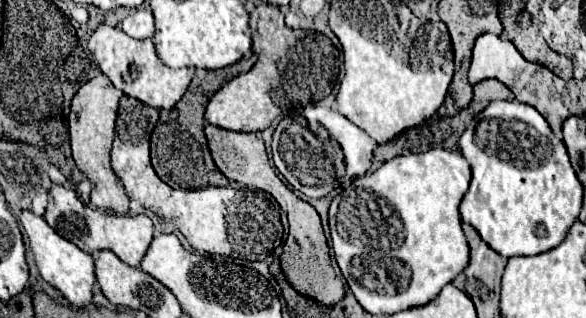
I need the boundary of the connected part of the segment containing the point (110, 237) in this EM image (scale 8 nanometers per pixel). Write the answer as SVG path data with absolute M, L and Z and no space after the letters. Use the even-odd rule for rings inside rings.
M54 184L50 188L50 200L44 214L44 220L48 226L52 226L62 238L76 244L80 250L94 254L98 250L112 250L122 262L130 266L140 266L140 260L144 258L150 242L152 242L152 220L144 214L138 216L118 216L118 214L106 214L102 210L94 210L86 206L80 196L74 190L68 190L64 186Z

